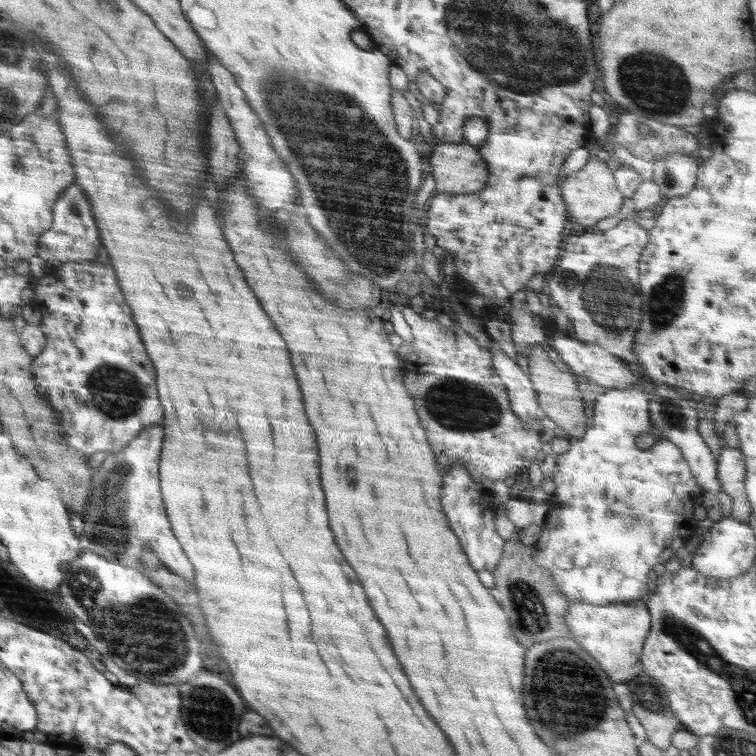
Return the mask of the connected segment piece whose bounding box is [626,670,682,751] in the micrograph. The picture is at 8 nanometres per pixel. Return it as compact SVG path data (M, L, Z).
M644 670L626 686L632 690L633 713L644 727L647 740L665 751L671 745L672 734L682 726L670 710L664 686Z

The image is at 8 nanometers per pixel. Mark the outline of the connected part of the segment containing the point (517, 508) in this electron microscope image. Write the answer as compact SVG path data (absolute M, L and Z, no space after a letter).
M514 497L502 506L501 511L507 514L517 529L521 530L532 525L542 528L549 518L551 507L550 500L541 504L527 504L520 497Z

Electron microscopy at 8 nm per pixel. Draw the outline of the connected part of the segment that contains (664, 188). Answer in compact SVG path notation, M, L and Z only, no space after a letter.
M670 154L651 163L650 180L658 184L664 198L684 196L696 184L700 163L696 155Z

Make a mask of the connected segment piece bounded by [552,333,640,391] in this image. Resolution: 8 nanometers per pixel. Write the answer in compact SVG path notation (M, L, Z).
M560 333L552 338L552 344L563 362L574 370L574 374L586 376L608 391L626 389L632 385L640 387L638 377L626 362L598 343L584 342Z

